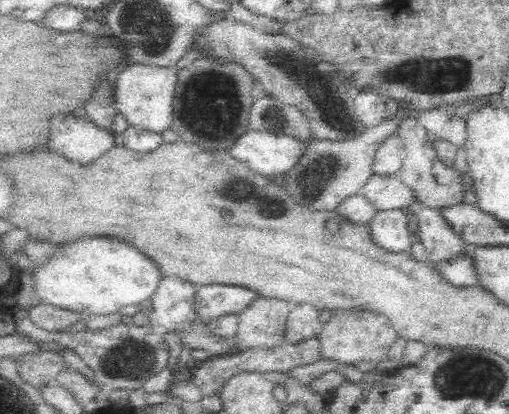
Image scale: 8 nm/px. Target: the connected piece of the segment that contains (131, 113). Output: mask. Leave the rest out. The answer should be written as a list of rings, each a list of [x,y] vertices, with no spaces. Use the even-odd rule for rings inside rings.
[[[128,62],[119,67],[115,80],[113,80],[113,92],[115,92],[115,110],[121,112],[128,125],[135,125],[144,129],[162,132],[169,128],[172,119],[172,100],[177,82],[176,67],[160,67],[148,64]]]

